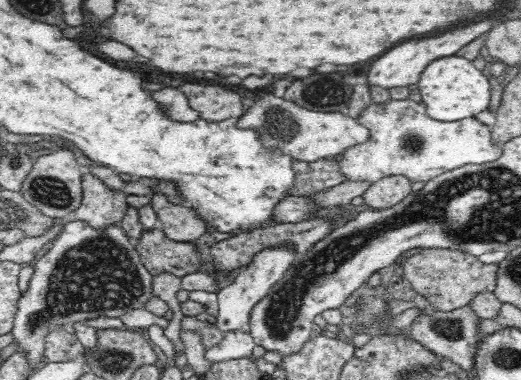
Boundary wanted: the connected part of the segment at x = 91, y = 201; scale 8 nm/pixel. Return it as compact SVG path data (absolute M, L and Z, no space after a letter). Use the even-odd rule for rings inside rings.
M82 174L82 202L75 210L75 219L87 222L95 229L119 225L126 214L126 194L111 190L97 176Z

